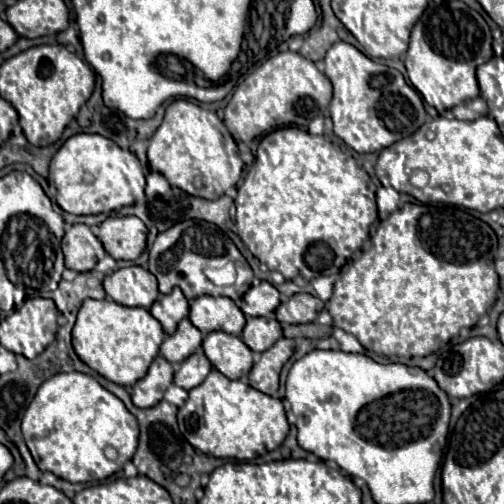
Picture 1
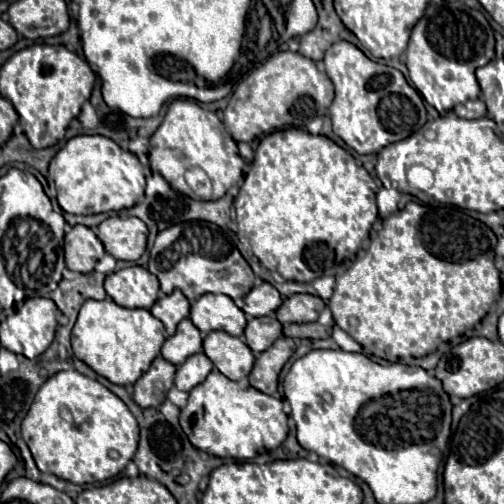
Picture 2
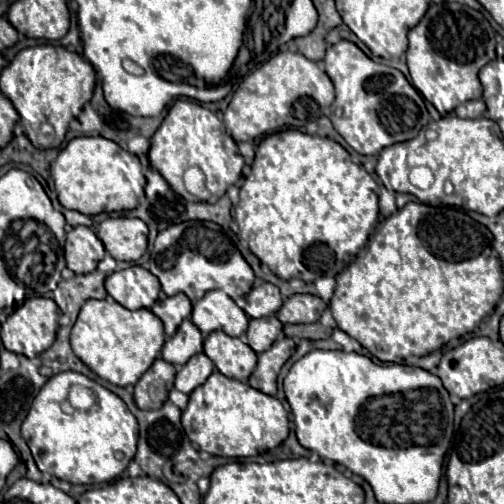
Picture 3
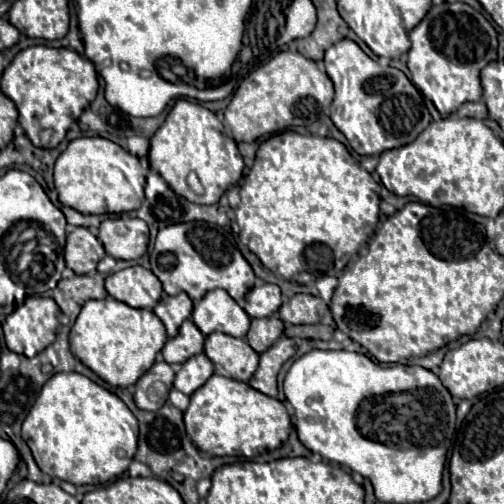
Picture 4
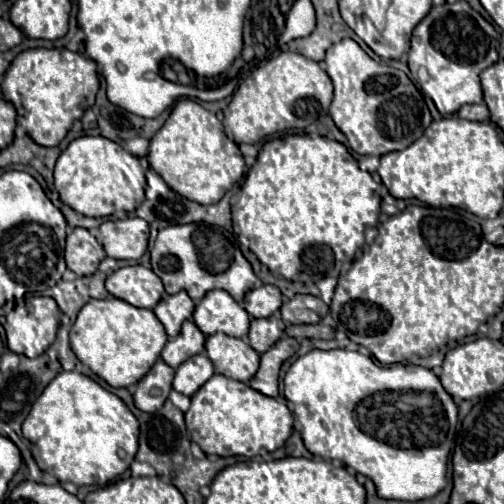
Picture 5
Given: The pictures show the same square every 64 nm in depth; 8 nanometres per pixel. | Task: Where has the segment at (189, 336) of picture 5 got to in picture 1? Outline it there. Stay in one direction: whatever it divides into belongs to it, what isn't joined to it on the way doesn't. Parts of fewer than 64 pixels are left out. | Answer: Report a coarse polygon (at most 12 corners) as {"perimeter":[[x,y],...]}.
{"perimeter":[[188,318],[162,342],[160,354],[176,364],[202,346],[202,332]]}

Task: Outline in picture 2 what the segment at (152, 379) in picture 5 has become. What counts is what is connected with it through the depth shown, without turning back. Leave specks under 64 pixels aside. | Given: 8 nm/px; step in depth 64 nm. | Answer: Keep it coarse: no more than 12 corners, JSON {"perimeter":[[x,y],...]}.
{"perimeter":[[158,356],[134,384],[134,402],[156,408],[174,386],[176,366]]}

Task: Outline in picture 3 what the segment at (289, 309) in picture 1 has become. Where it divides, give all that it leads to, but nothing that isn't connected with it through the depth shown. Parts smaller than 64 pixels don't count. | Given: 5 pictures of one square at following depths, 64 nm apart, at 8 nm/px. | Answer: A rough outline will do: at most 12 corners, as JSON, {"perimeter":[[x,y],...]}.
{"perimeter":[[294,294],[276,316],[282,324],[318,322],[326,302]]}

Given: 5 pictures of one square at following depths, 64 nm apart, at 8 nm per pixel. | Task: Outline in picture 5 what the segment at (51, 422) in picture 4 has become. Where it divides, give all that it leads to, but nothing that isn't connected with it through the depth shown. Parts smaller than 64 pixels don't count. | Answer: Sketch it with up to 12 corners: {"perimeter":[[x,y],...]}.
{"perimeter":[[60,372],[22,424],[40,470],[104,486],[138,420],[92,378]]}

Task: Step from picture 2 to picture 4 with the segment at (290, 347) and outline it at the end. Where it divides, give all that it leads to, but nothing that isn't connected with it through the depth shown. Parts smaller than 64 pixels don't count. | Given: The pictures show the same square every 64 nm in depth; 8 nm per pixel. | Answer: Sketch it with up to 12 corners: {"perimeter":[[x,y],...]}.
{"perimeter":[[282,336],[260,354],[250,386],[276,396],[282,364],[294,356],[296,342]]}

